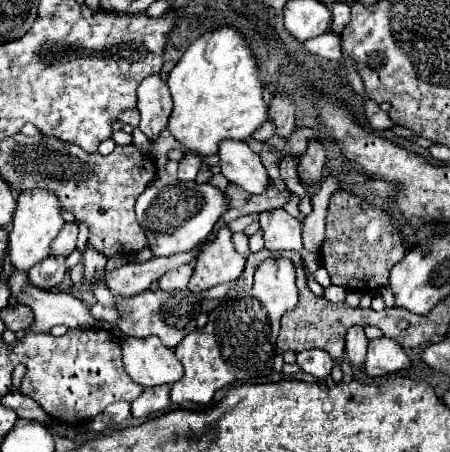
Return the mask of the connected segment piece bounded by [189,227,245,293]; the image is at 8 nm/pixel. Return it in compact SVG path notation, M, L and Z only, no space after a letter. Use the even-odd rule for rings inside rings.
M221 227L219 233L199 249L189 289L193 293L201 293L219 283L237 279L243 267L245 257L235 251L229 227Z

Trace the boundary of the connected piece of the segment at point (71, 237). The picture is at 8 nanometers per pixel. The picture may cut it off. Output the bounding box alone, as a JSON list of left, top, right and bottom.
[51,223,77,257]

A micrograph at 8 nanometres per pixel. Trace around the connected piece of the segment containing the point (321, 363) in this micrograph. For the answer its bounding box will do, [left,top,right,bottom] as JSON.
[297,349,333,381]

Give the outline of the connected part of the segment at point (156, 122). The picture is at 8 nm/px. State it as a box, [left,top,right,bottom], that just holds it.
[137,75,173,137]

